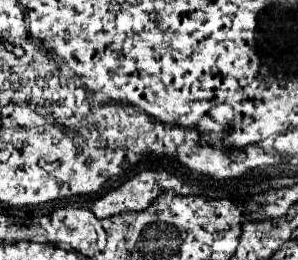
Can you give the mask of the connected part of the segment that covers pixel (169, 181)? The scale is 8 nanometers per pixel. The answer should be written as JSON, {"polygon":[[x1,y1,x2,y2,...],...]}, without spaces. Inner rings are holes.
{"polygon":[[144,170,132,180,124,182,120,188,96,200,92,212,98,218,108,218,122,212,140,212,146,210,166,190,174,190,174,194,192,192,192,188,184,184,178,176,172,176,164,170]]}

